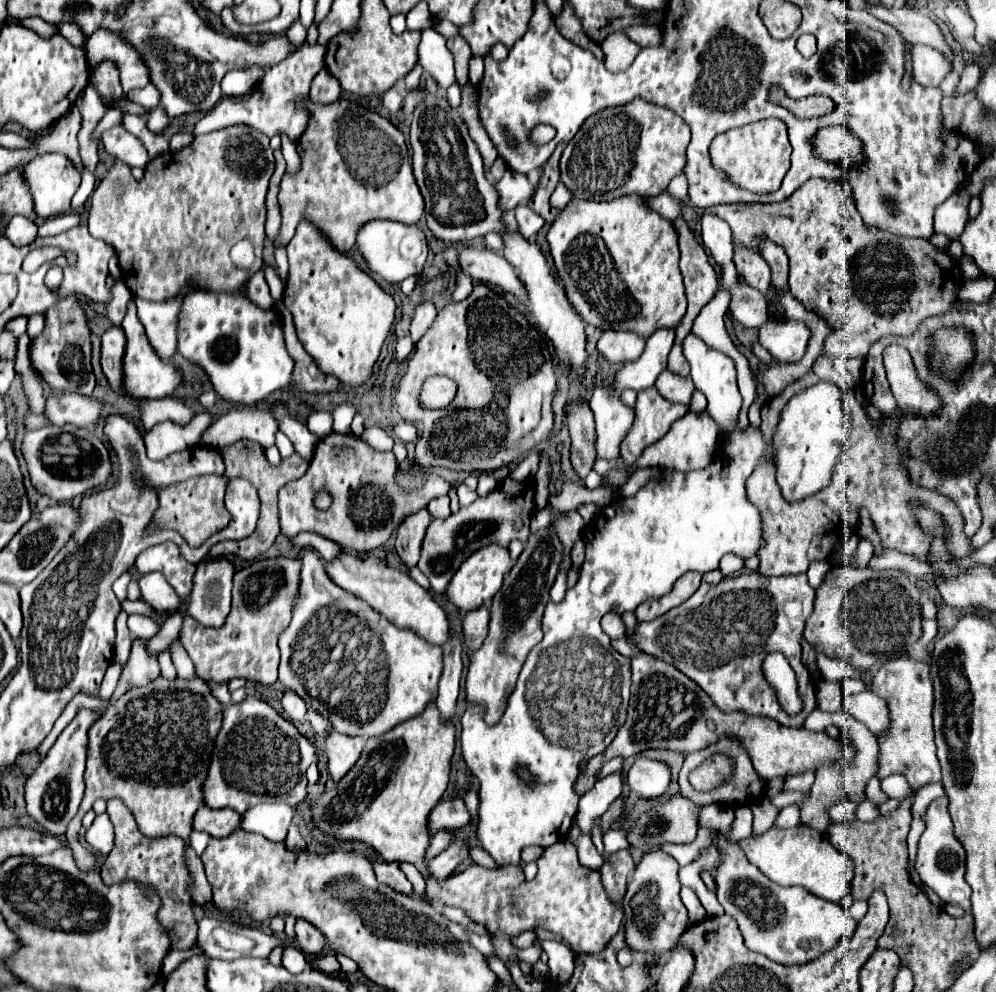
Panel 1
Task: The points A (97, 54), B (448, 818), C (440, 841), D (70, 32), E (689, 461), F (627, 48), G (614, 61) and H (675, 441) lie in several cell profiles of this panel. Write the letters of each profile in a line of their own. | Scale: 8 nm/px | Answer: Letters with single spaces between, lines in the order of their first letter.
A
B
C
D
E H
F G

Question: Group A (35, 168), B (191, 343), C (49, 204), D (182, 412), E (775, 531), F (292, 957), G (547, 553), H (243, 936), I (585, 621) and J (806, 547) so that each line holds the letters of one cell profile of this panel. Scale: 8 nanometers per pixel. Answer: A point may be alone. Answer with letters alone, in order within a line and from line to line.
A C
B
D
E J
F
G
H
I

